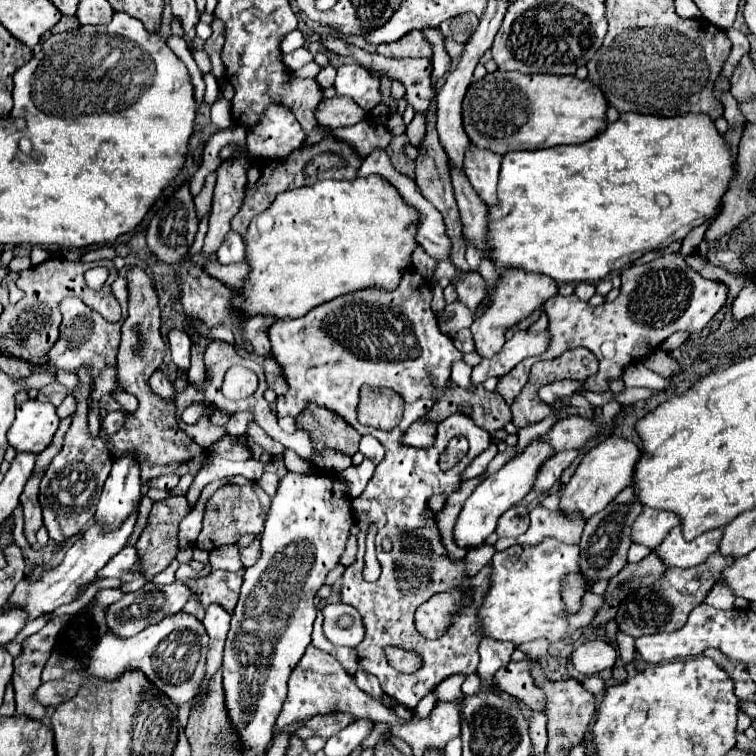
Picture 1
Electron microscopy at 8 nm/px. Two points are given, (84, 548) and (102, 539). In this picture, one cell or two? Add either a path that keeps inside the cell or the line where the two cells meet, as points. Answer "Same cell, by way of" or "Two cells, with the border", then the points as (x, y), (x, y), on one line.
Same cell, by way of (93, 547)

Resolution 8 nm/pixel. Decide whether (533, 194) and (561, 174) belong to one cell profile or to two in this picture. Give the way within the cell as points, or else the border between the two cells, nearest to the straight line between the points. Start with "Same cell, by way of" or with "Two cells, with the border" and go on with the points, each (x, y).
Same cell, by way of (548, 188)

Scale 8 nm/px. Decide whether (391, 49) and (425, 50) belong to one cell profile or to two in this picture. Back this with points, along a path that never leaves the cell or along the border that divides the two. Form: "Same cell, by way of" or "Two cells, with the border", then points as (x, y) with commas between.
Same cell, by way of (412, 46)

